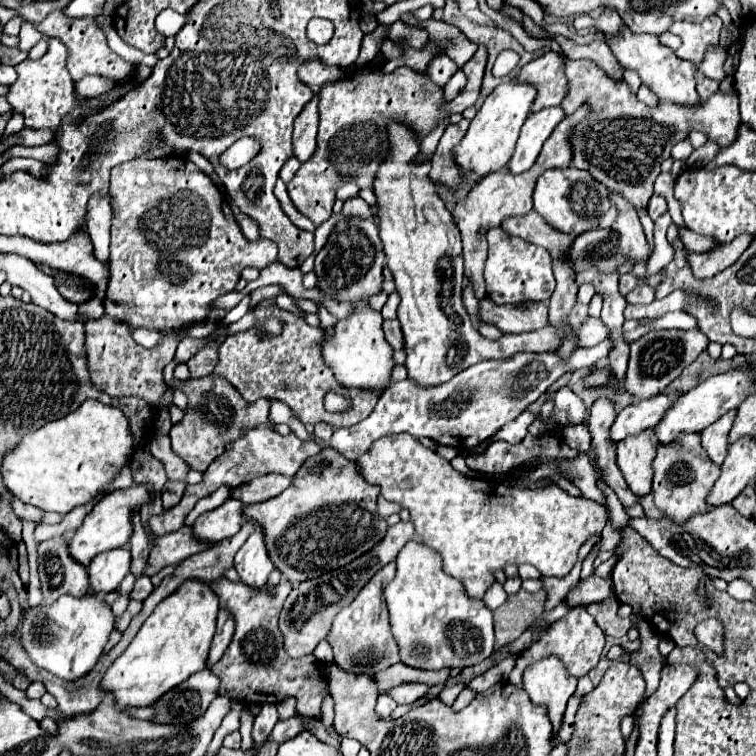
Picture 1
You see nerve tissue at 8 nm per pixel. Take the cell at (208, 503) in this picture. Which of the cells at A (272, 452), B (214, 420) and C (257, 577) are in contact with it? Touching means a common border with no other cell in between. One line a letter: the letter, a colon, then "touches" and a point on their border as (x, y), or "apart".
A: touches (204, 497)
B: apart
C: apart

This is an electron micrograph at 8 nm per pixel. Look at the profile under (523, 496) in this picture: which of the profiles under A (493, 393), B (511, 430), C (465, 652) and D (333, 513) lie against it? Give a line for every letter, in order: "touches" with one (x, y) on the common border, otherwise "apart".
A: touches (385, 436)
B: apart
C: touches (447, 572)
D: touches (366, 478)

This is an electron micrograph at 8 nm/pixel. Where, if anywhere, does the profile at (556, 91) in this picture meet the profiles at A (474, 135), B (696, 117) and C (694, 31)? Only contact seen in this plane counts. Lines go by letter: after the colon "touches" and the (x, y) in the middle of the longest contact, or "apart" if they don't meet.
A: touches (532, 84)
B: touches (568, 82)
C: apart

